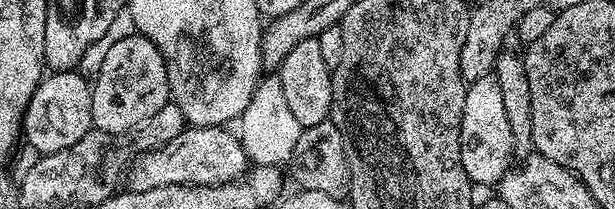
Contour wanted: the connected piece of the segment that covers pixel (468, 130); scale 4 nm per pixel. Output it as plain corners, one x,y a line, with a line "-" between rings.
490,72
483,75
483,79
468,82
465,91
463,119
461,120
461,162
463,163
463,171
467,171
469,180
474,186
496,186
501,178
509,172
511,168
509,160
514,160
514,157
513,136
511,135
511,126
507,123
507,114
499,91
499,79
495,79
492,72

